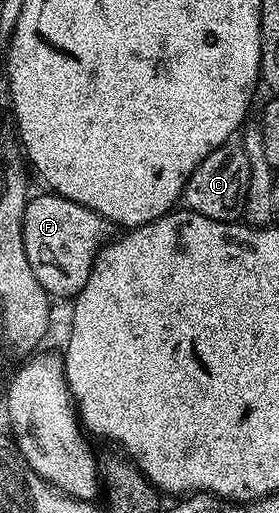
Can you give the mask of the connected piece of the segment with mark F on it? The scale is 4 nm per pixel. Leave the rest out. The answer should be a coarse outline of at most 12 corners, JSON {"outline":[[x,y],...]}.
{"outline":[[51,192],[29,197],[26,260],[49,296],[86,284],[110,223]]}

